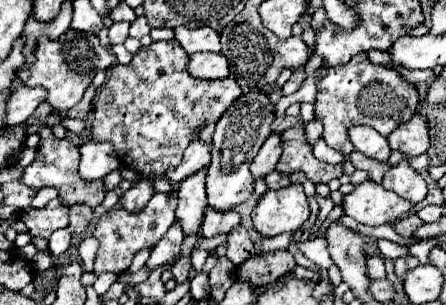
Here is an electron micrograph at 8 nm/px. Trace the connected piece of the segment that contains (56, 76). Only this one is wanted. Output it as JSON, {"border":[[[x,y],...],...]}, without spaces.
{"border":[[[67,31],[57,41],[39,37],[33,67],[21,67],[21,71],[17,71],[17,77],[27,87],[43,87],[47,91],[47,103],[59,111],[67,111],[79,103],[95,73],[101,69],[109,69],[111,63],[113,55],[101,47],[99,37],[81,31]]]}

